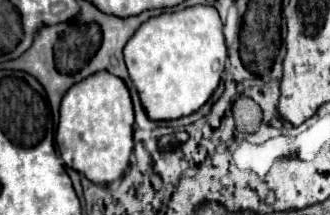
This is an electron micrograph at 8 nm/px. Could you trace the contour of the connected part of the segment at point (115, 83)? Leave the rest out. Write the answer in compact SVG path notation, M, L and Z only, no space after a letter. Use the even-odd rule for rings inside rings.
M97 72L81 84L69 88L61 101L61 118L55 134L55 146L67 168L83 174L95 184L109 184L123 176L133 152L133 104L125 82L109 72Z

